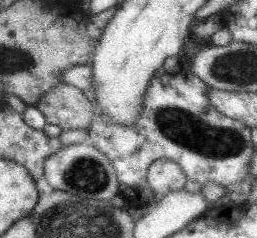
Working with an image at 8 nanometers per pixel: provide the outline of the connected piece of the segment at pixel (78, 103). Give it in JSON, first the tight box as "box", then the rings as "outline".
{"box":[34,83,96,132],"outline":[[[63,83],[40,95],[34,107],[43,114],[47,124],[57,125],[62,131],[81,129],[87,132],[96,118],[95,109],[83,92]]]}

